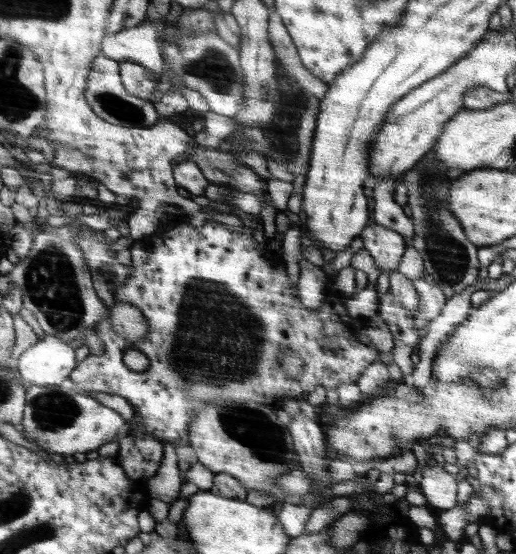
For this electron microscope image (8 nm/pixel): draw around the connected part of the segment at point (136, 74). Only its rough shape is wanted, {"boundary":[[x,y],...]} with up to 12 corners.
{"boundary":[[119,61],[127,93],[153,101],[161,77],[135,61]]}

